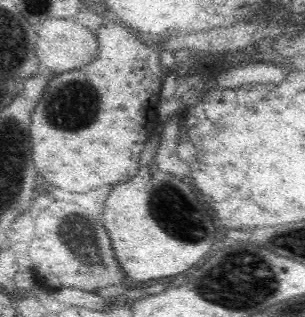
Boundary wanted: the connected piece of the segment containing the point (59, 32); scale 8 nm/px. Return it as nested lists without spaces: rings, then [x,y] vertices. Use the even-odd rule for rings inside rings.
[[[52,18],[44,21],[42,29],[38,31],[38,41],[40,43],[40,51],[38,57],[42,61],[41,65],[52,69],[52,73],[61,74],[80,66],[89,64],[96,59],[99,52],[99,43],[95,38],[94,30],[83,24],[80,20],[78,23],[76,18]]]

